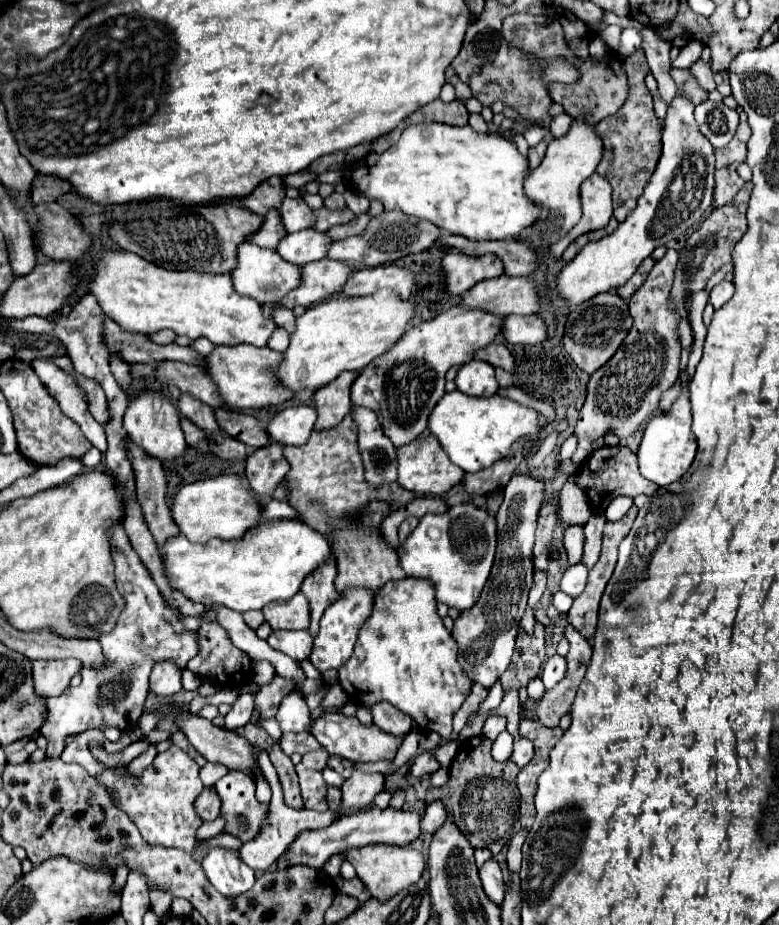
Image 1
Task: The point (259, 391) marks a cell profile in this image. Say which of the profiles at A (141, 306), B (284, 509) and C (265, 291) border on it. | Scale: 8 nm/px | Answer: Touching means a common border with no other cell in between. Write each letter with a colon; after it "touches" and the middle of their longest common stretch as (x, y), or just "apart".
A: touches (241, 343)
B: apart
C: apart

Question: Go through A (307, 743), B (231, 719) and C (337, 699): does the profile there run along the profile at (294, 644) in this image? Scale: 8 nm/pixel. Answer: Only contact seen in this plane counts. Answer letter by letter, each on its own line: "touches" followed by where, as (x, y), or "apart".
A: apart
B: apart
C: apart

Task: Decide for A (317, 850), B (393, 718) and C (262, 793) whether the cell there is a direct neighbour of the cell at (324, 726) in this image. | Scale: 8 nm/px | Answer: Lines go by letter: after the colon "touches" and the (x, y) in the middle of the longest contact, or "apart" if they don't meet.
A: apart
B: touches (387, 731)
C: apart

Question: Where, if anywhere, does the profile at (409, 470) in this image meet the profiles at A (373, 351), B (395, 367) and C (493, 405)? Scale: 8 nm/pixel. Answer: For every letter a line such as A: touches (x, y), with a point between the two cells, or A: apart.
A: apart
B: touches (407, 443)
C: touches (447, 453)

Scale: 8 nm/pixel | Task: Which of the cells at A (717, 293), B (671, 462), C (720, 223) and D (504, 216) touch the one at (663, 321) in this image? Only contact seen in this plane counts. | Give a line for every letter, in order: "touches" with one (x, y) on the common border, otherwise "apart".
A: apart
B: touches (648, 418)
C: touches (677, 317)
D: apart

